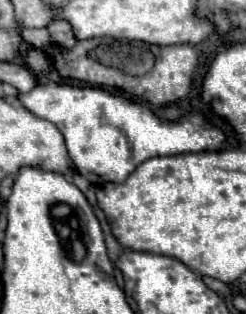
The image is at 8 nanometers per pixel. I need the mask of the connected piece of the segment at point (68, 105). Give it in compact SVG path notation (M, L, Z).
M40 83L30 93L20 93L18 101L36 117L48 119L60 129L78 173L94 185L98 181L122 183L150 157L198 153L208 149L214 151L224 141L224 133L208 125L200 113L186 115L180 123L166 123L160 121L148 107L94 87Z

